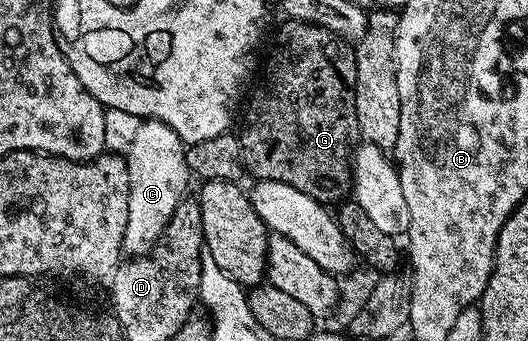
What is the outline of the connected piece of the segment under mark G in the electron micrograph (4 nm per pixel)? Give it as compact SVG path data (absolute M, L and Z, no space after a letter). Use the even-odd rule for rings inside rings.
M290 18L284 19L284 21L284 24L279 28L279 33L275 36L275 49L272 50L271 57L267 60L267 69L263 72L263 81L260 82L259 89L252 94L251 101L247 104L247 113L243 116L243 129L238 129L237 132L241 154L243 155L243 167L248 177L251 175L251 178L255 180L285 182L285 186L293 186L293 190L301 190L301 194L309 194L309 198L318 200L324 206L331 206L331 203L334 205L348 195L351 187L351 158L353 149L360 139L357 110L354 108L354 88L357 78L355 49L344 37L324 28L319 28L316 24L307 24L303 20Z

